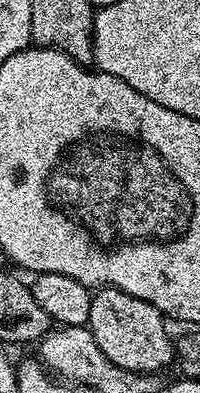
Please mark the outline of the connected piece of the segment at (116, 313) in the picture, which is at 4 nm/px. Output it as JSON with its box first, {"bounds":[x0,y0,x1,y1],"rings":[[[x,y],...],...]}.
{"bounds":[87,286,175,374],"rings":[[[108,286],[98,287],[92,293],[92,297],[91,314],[87,327],[89,333],[95,338],[99,350],[103,350],[103,354],[107,354],[107,358],[111,358],[111,362],[115,362],[120,368],[131,369],[132,372],[150,374],[161,370],[157,368],[163,368],[171,362],[174,363],[175,344],[172,339],[169,341],[169,332],[165,329],[166,317],[154,304],[148,304],[147,301],[140,300],[119,288]]]}

